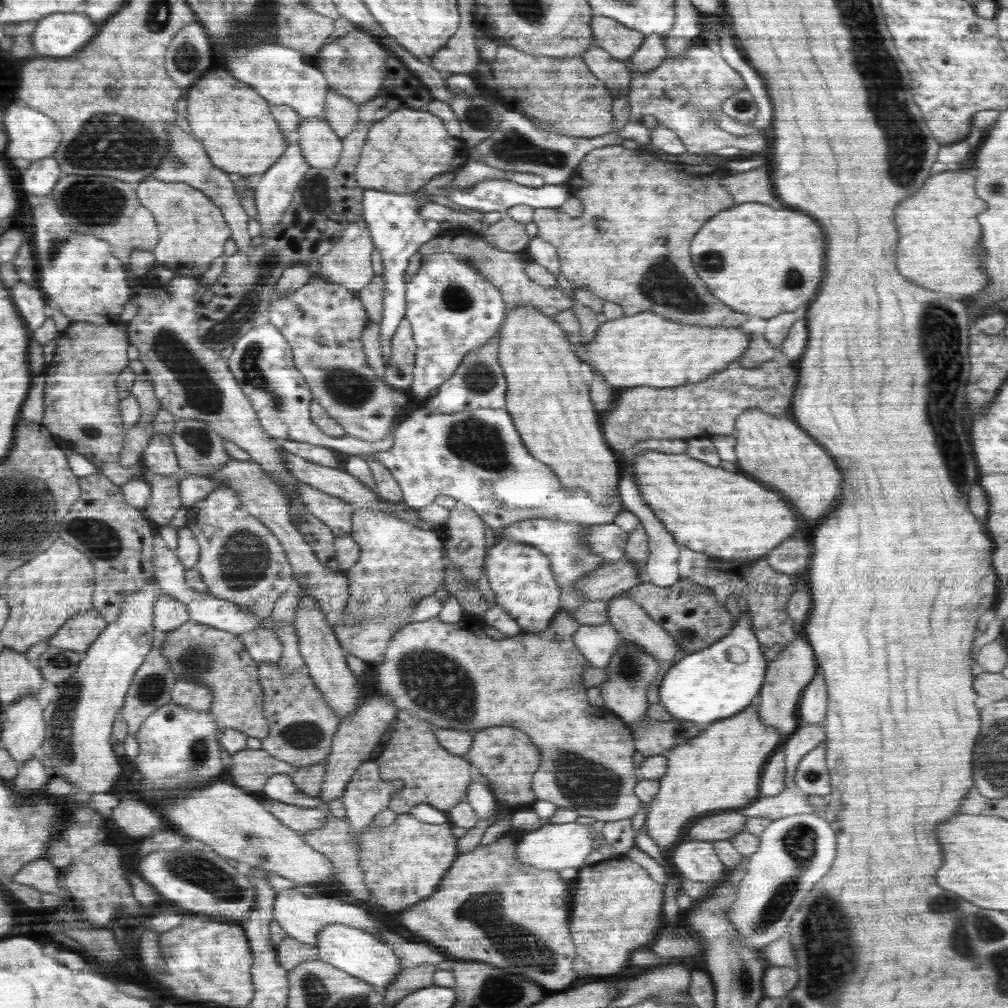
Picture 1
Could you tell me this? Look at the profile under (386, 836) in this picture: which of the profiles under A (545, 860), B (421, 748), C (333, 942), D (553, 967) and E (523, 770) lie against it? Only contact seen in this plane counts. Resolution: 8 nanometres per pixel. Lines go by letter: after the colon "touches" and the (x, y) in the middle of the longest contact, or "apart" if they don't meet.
A: apart
B: touches (387, 781)
C: apart
D: touches (424, 898)
E: apart

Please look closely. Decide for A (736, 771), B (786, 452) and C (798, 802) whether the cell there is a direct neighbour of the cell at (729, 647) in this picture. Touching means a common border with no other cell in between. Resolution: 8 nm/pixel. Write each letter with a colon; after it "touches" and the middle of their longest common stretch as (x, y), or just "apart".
A: touches (734, 714)
B: apart
C: apart

